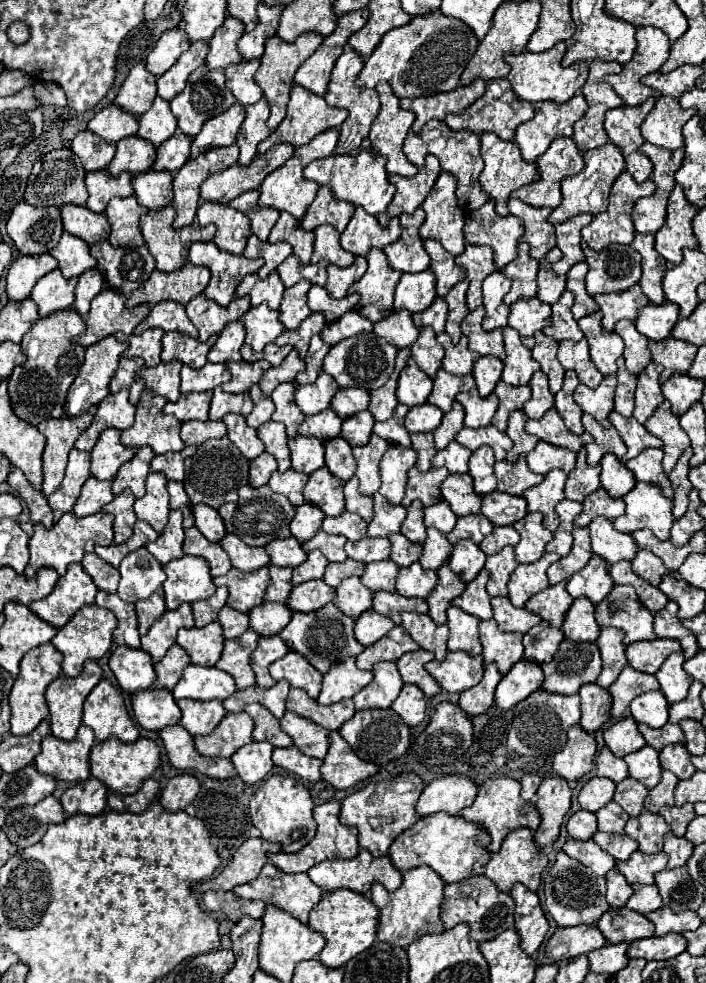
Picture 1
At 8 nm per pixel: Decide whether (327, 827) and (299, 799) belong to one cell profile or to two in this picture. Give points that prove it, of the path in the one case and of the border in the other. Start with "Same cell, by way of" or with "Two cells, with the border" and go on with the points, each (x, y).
Two cells, with the border (281, 852), (297, 853), (312, 841), (317, 831), (317, 825), (313, 816), (313, 808), (315, 807)

